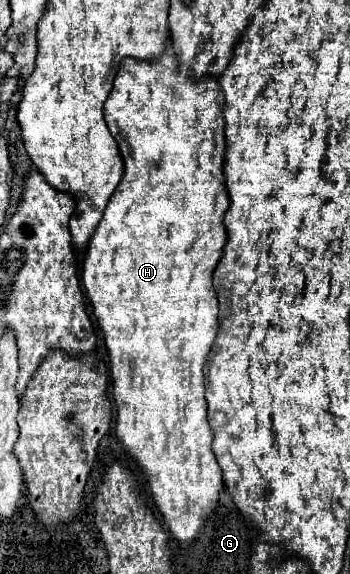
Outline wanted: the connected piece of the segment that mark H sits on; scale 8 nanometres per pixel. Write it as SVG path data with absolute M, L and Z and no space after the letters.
M168 40L168 46L164 54L154 60L134 60L126 58L120 62L118 74L114 78L114 88L104 104L104 118L108 124L108 130L112 132L114 140L118 142L122 160L124 160L124 174L120 184L116 186L114 194L110 196L110 202L106 204L104 216L100 224L96 226L94 234L88 240L88 250L86 250L86 260L82 266L82 284L88 292L88 298L94 308L94 316L98 318L98 324L102 328L108 356L110 356L110 370L112 370L112 392L114 392L114 402L118 410L118 424L116 432L118 438L122 440L126 452L138 462L142 472L146 474L146 480L150 484L152 498L156 502L156 508L162 512L164 522L168 524L172 536L180 544L192 542L202 526L204 518L208 518L218 502L218 494L222 490L222 472L216 462L216 456L212 452L212 428L206 420L206 400L204 400L204 362L206 356L214 344L216 330L218 330L218 300L216 292L212 288L212 272L216 264L222 258L224 246L226 246L226 228L224 228L224 214L230 206L228 190L226 190L226 178L224 178L224 154L226 154L226 138L224 138L224 114L222 114L222 92L218 88L218 80L214 76L184 76L178 66L176 52L172 48L172 42Z

